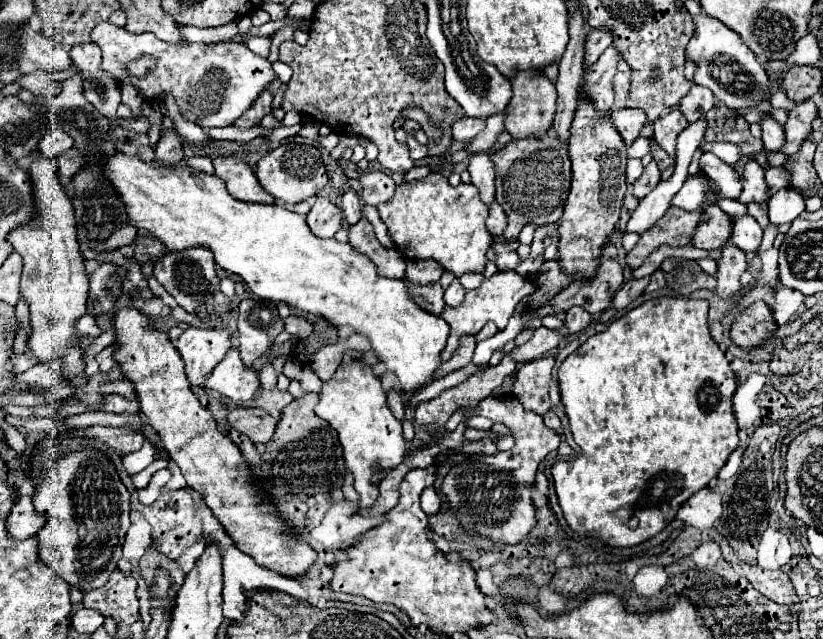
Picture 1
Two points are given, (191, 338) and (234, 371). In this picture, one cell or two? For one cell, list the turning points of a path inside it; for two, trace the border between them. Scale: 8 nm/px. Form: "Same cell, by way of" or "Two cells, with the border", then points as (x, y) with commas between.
Two cells, with the border (205, 388), (207, 378), (211, 376), (216, 365), (220, 364), (220, 361), (224, 359), (232, 348)

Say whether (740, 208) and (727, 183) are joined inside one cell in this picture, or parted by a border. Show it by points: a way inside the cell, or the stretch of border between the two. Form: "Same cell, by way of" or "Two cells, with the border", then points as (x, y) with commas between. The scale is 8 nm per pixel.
Two cells, with the border (710, 181), (714, 182), (717, 185), (720, 195), (723, 195), (725, 198), (737, 200)

